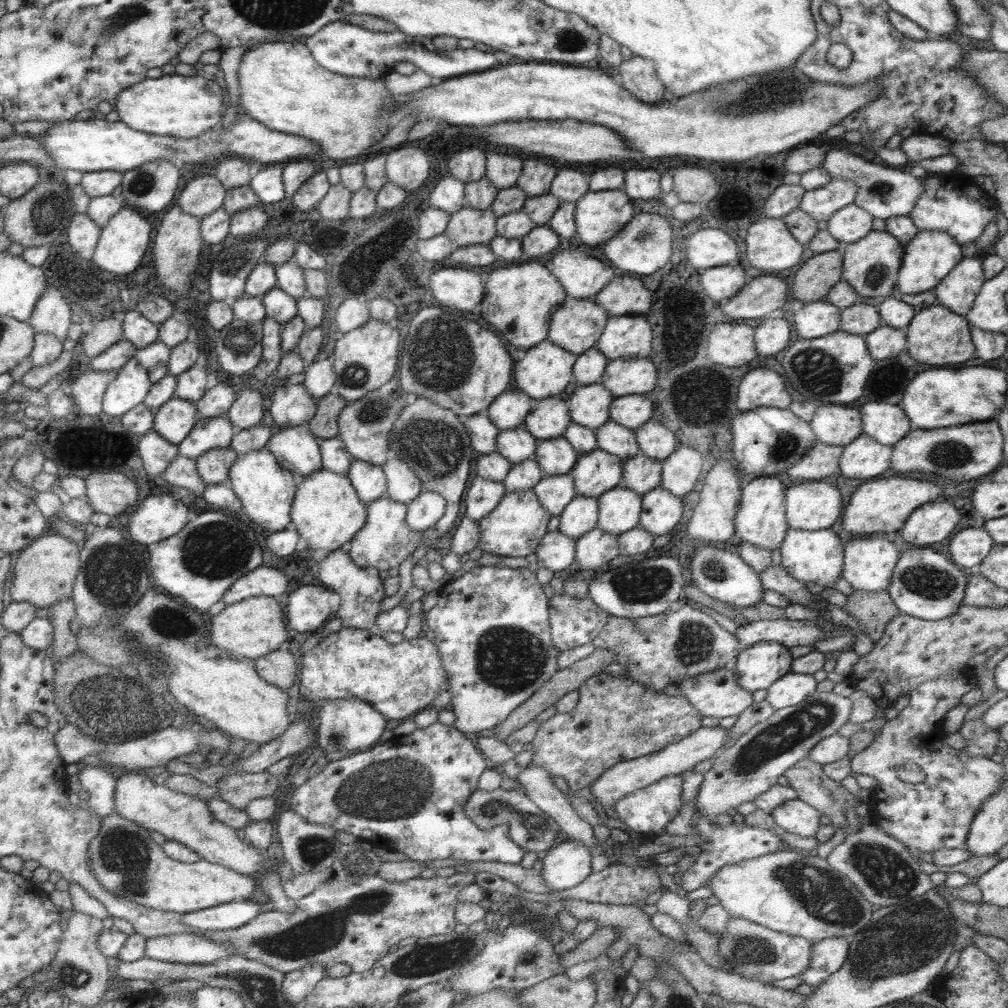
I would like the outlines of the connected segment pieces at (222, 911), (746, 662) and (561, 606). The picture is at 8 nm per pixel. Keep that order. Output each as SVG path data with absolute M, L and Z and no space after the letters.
M238 899L210 908L183 914L183 923L196 930L240 928L260 914L260 904L252 899Z
M772 640L752 644L739 652L735 669L738 685L747 692L768 689L791 670L789 648Z
M565 592L554 593L549 607L552 642L562 652L593 642L610 617L590 595L577 599Z

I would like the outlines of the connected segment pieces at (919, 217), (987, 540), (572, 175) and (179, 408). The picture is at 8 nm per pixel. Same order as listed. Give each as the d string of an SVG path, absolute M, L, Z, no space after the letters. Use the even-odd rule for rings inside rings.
M952 171L935 173L925 182L922 196L916 201L909 218L919 231L946 232L962 246L976 242L985 227L990 222L996 224L999 216L1004 216L1004 213L994 196L979 189L968 173L958 174Z
M964 528L952 536L949 550L951 559L960 567L976 569L995 545L984 528Z
M559 167L559 171L552 179L550 193L561 203L578 202L590 190L588 178L580 170Z
M172 397L155 411L154 430L172 444L179 445L198 419L196 403Z

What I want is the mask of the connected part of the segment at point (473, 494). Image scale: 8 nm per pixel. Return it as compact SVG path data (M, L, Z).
M476 475L466 492L466 500L464 500L466 518L478 522L484 519L486 514L490 514L498 506L506 491L503 482Z

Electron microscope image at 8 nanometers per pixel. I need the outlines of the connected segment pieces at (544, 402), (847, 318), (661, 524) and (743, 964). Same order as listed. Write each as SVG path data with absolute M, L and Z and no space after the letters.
M561 395L536 399L525 418L524 427L538 440L562 437L572 422L567 401Z
M859 303L841 309L840 330L855 335L871 334L882 325L882 319L876 306Z
M661 484L642 497L642 513L638 526L656 538L668 534L682 518L683 497L676 496Z
M732 917L727 923L725 933L718 939L717 954L724 958L726 965L730 967L730 971L747 978L757 978L759 981L769 982L769 980L782 980L790 978L790 976L799 976L808 968L810 964L813 943L801 936L790 936L785 932L772 930L767 926L756 924L745 918Z

